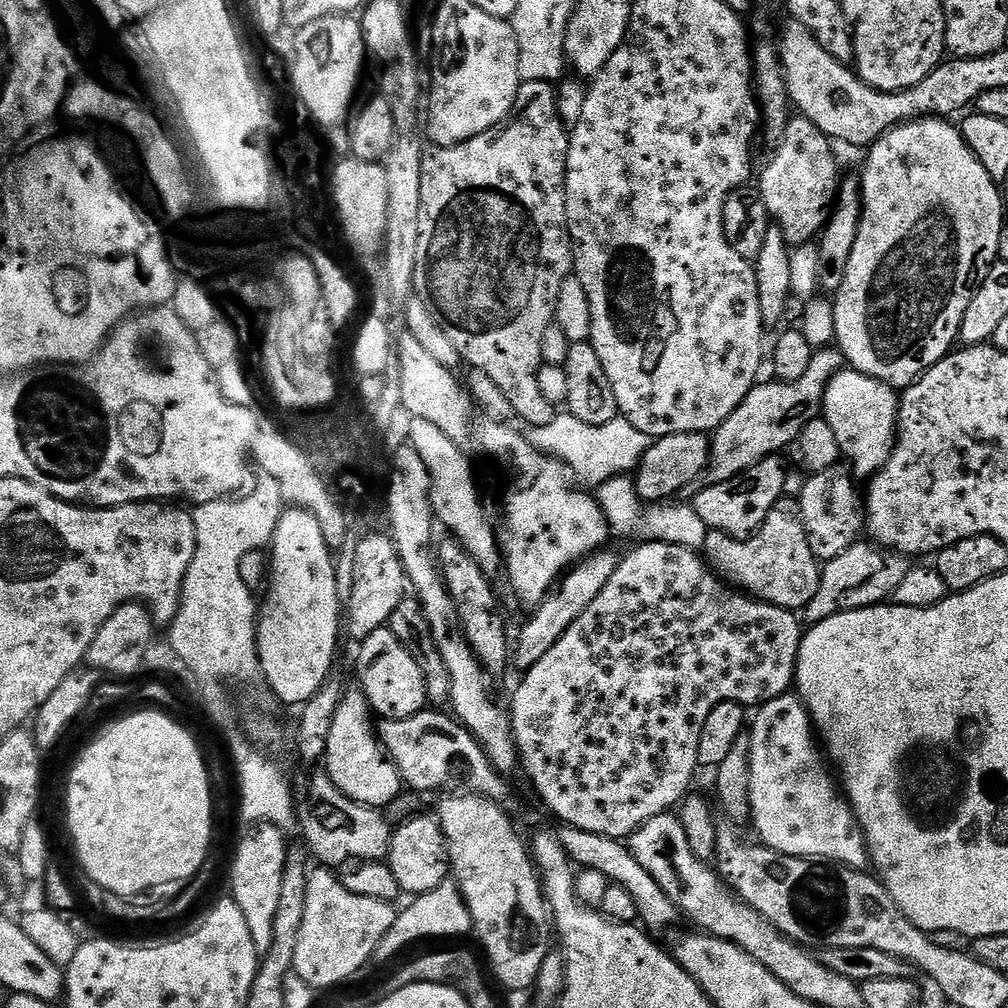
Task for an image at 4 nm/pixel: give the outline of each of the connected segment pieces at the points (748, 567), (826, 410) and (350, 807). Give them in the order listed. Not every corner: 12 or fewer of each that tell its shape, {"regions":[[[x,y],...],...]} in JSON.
{"regions":[[[795,511],[746,540],[709,531],[721,580],[779,608],[818,594],[821,561]],[[844,370],[824,394],[823,419],[853,477],[892,457],[897,389]],[[312,780],[304,836],[321,865],[380,862],[385,813]]]}

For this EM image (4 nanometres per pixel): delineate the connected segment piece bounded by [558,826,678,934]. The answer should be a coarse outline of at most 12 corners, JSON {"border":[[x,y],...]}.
{"border":[[564,826],[573,865],[630,890],[649,933],[678,917],[627,843]]}

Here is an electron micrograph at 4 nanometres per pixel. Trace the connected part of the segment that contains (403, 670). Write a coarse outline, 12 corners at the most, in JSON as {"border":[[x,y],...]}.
{"border":[[387,626],[359,645],[354,676],[380,720],[425,711],[418,662]]}

